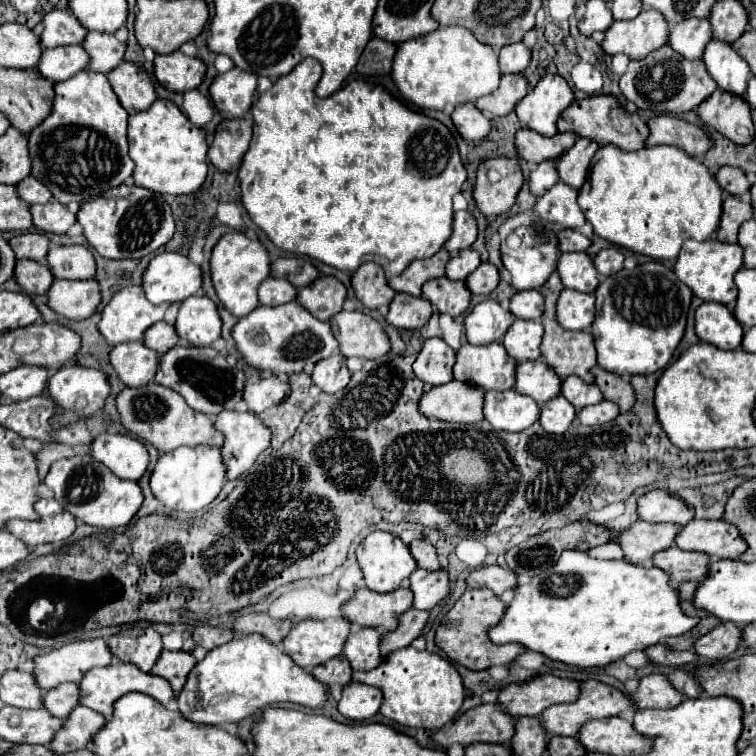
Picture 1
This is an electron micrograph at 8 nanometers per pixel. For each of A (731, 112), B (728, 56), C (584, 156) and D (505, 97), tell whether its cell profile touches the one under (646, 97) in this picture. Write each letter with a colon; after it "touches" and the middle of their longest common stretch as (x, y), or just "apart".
A: touches (706, 98)
B: touches (709, 73)
C: apart
D: apart

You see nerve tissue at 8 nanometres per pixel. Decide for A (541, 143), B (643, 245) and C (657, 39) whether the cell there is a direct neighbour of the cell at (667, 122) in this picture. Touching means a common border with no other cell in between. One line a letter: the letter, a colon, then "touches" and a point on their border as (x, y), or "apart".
A: apart
B: touches (678, 147)
C: apart

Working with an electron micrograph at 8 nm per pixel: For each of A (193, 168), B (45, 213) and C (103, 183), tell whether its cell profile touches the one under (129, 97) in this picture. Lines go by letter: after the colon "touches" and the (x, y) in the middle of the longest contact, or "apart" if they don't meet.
A: touches (146, 108)
B: apart
C: touches (117, 95)

